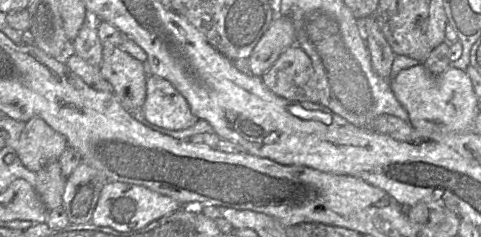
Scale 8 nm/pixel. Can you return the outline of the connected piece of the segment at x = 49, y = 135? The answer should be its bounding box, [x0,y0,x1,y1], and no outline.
[16,117,67,173]

